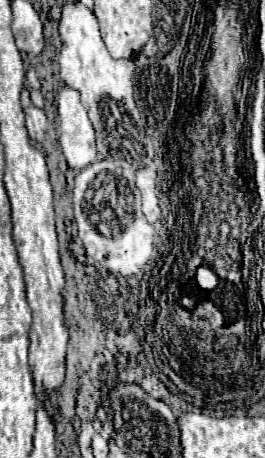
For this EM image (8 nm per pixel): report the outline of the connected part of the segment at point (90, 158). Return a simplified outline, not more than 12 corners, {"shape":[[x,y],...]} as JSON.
{"shape":[[58,91],[60,147],[76,171],[94,163],[94,127],[78,91]]}

